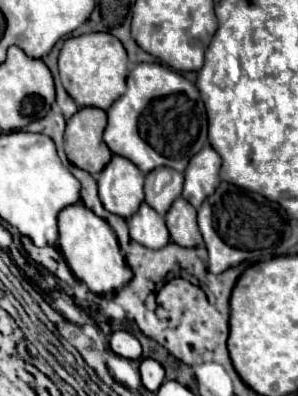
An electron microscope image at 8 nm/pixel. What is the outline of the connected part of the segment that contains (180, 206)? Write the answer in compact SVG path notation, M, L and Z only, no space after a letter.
M178 197L170 211L166 213L166 225L170 231L170 239L180 247L200 247L204 245L198 225L196 225L196 209Z

